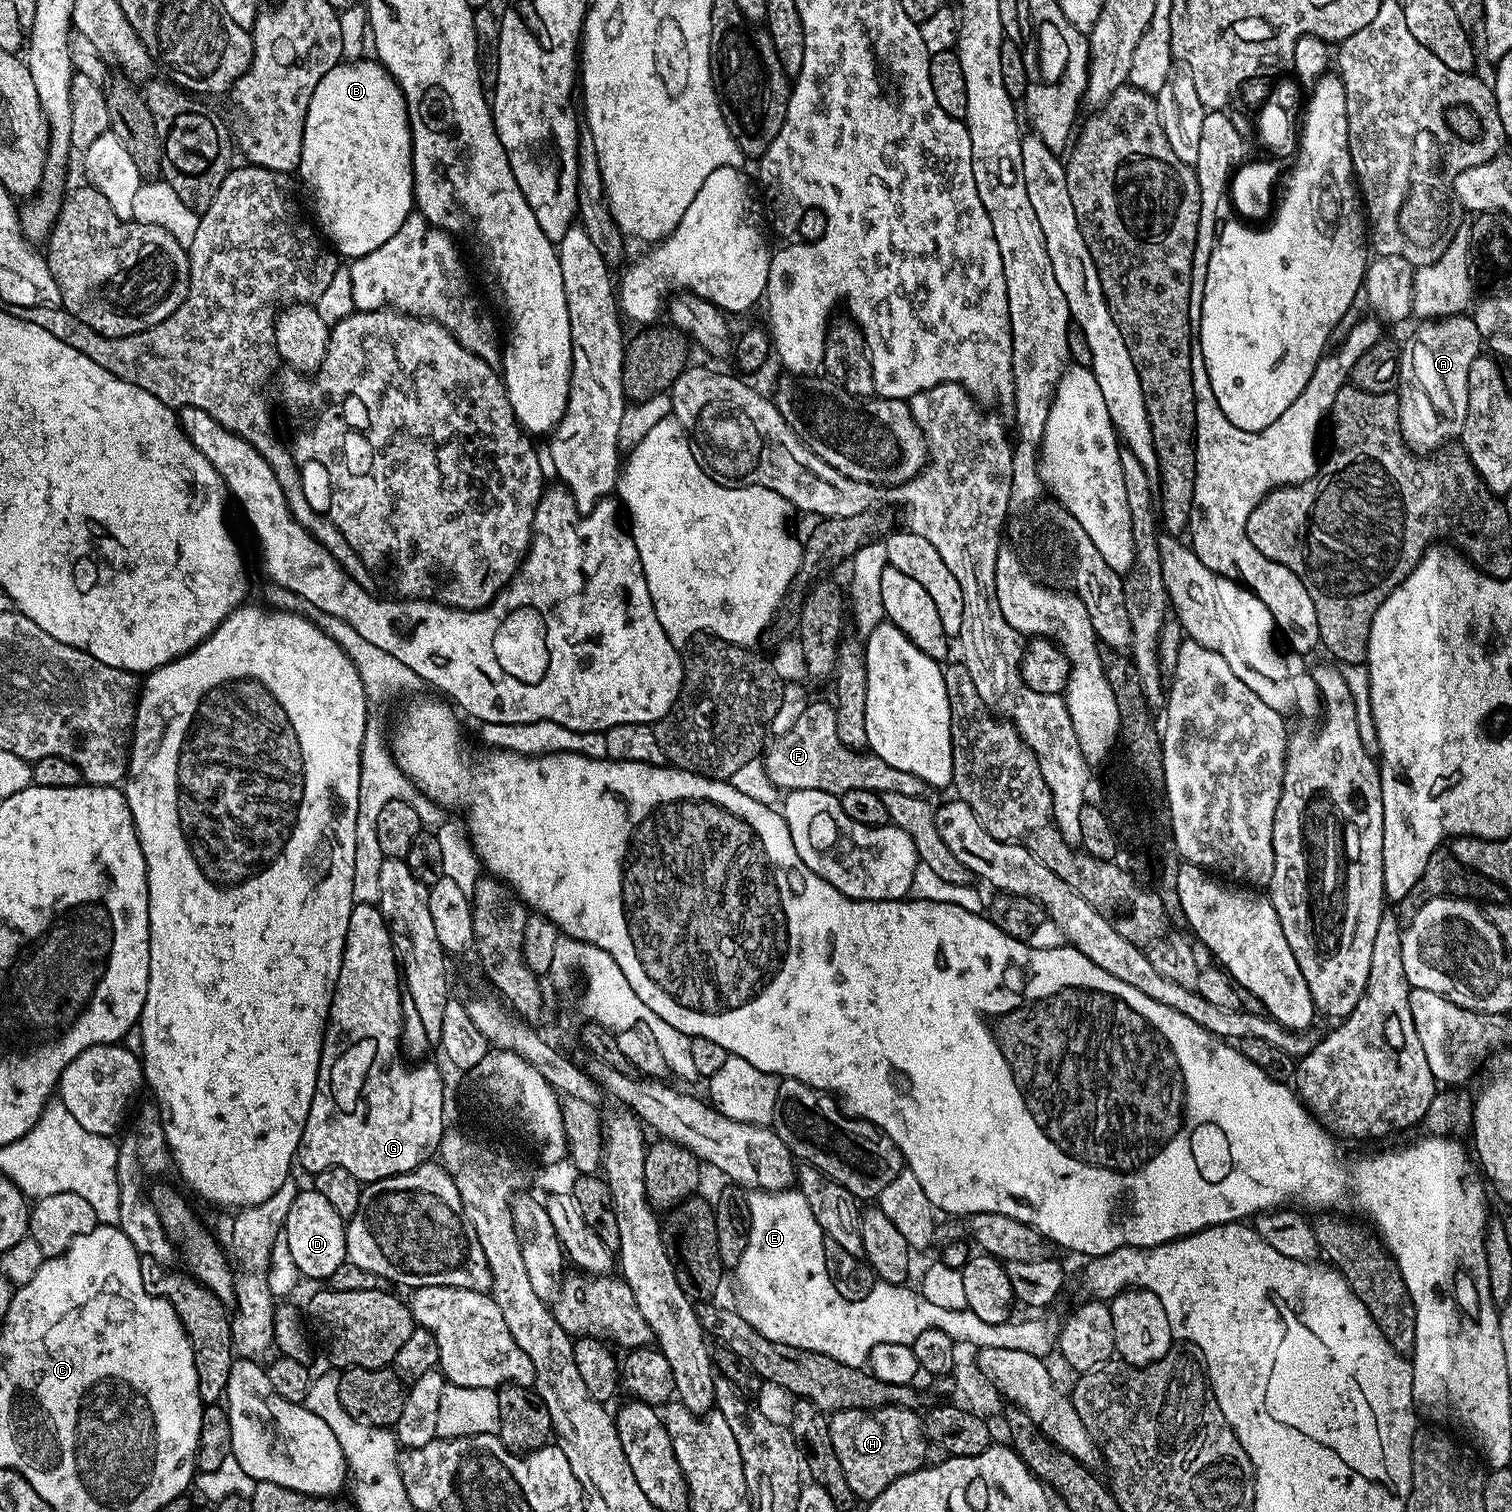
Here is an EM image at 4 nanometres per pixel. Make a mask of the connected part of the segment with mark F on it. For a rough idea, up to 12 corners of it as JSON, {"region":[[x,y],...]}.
{"region":[[813,699],[767,745],[779,790],[924,796],[906,770],[838,738]]}

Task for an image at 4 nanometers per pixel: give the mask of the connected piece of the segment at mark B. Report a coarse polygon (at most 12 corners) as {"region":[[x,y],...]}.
{"region":[[375,59],[336,64],[298,176],[349,261],[413,215],[412,131]]}

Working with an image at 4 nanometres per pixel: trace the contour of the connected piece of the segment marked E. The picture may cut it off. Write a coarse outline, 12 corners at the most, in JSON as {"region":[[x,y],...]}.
{"region":[[795,1187],[747,1193],[738,1311],[775,1344],[864,1368],[926,1330],[1057,1347],[1061,1321],[991,1325],[876,1283],[841,1298]]}

